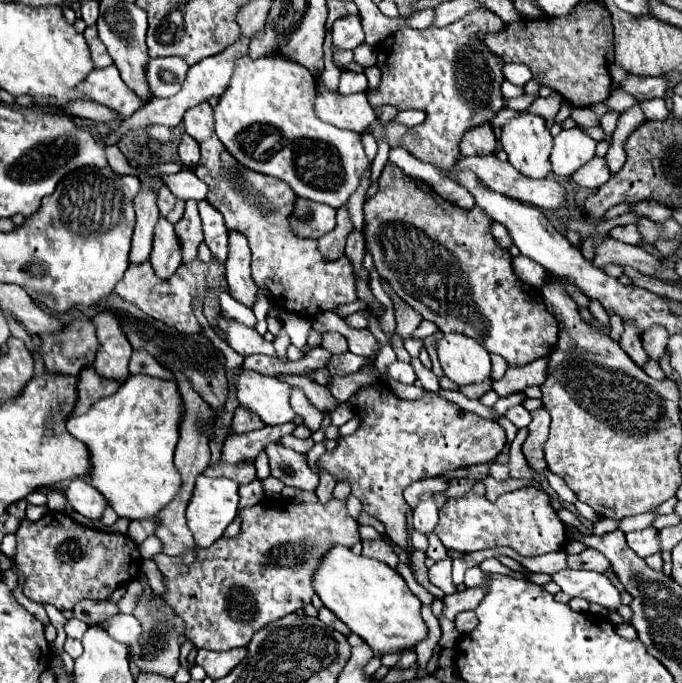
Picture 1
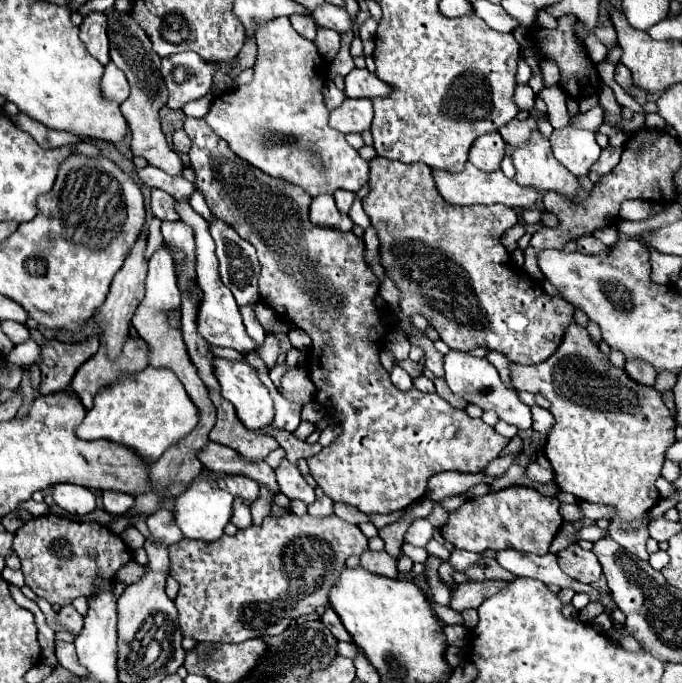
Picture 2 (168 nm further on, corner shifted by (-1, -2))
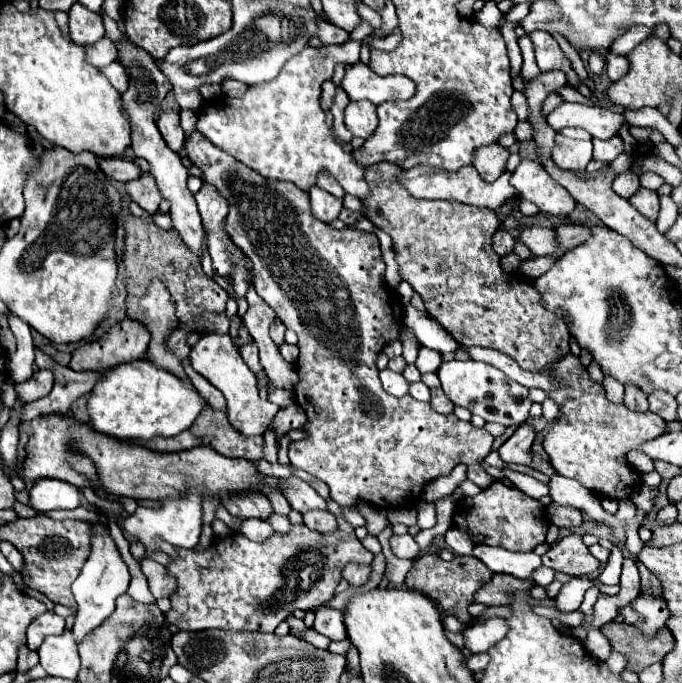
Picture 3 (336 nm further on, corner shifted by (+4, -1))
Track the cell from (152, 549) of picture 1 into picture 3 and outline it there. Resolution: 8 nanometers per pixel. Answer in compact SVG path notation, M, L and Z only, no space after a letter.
M185 494L177 499L166 499L162 501L161 508L137 508L135 514L123 520L123 530L127 538L135 538L137 542L143 544L145 554L155 554L159 552L159 546L155 544L157 538L177 546L177 548L194 548L202 532L202 504L203 500L196 494Z

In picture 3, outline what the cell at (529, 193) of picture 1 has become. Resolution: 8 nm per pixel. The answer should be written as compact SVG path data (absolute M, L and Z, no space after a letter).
M415 166L411 170L401 172L399 184L413 196L413 198L423 198L423 200L449 200L449 202L463 202L479 208L499 208L507 198L513 198L517 192L509 184L509 172L501 174L493 184L487 184L481 180L477 170L473 166L463 166L457 172L447 172L447 170L429 170L427 166Z

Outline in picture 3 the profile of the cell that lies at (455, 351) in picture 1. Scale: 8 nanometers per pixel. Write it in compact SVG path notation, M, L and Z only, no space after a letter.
M451 360L451 362L443 362L437 374L447 398L455 406L463 406L471 414L481 416L485 422L497 422L503 426L519 426L529 418L529 408L533 404L529 400L529 390L485 362Z

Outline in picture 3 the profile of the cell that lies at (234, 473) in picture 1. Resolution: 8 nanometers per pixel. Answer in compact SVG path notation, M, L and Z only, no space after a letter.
M235 494L235 496L223 496L223 506L231 516L237 518L261 518L269 520L273 514L271 502L263 494Z

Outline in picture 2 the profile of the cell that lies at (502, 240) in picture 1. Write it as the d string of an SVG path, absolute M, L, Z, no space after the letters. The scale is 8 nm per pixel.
M518 221L514 227L510 227L510 229L500 237L500 241L502 241L502 245L512 253L512 251L516 249L516 241L518 241L524 233L526 233L526 225L524 225L522 221Z

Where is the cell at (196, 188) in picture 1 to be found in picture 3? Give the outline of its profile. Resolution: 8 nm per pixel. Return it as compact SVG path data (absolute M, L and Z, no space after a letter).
M103 158L103 160L99 160L99 166L101 166L103 174L107 174L109 178L119 180L119 182L129 182L129 180L141 176L141 168L135 162L129 162L123 158Z

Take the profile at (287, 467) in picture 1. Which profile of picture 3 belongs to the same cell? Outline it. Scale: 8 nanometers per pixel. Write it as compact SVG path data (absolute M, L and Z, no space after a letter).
M291 476L283 484L283 496L289 500L291 508L299 514L305 514L309 510L327 510L325 500L303 480Z

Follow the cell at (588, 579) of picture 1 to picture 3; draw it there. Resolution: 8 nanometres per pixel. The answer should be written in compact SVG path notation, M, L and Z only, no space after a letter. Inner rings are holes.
M475 544L473 556L485 562L493 572L511 574L515 578L529 578L531 572L541 566L541 558L535 552L509 552L499 546L487 546L487 544ZM517 574L529 574L529 576L517 576Z

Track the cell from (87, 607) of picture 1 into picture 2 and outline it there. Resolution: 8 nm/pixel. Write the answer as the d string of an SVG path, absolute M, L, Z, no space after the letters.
M72 605L62 607L60 613L58 613L58 619L60 619L60 623L62 623L64 627L68 627L68 629L72 629L72 631L80 631L80 629L84 627L84 617L82 617Z

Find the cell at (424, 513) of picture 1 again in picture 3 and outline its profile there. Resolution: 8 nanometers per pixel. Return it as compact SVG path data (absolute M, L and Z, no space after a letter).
M403 534L403 536L391 536L389 540L391 550L397 558L405 558L405 560L415 560L421 554L419 544L415 542L415 538L411 534Z

